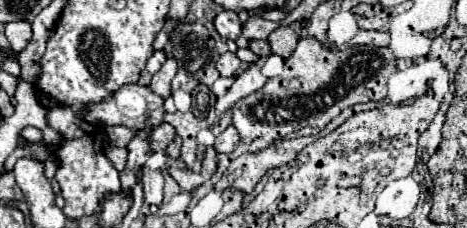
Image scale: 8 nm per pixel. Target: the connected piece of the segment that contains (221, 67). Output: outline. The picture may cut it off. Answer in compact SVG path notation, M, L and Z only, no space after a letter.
M225 52L217 60L217 70L221 76L235 76L241 70L241 66L243 66L241 60L233 52Z

